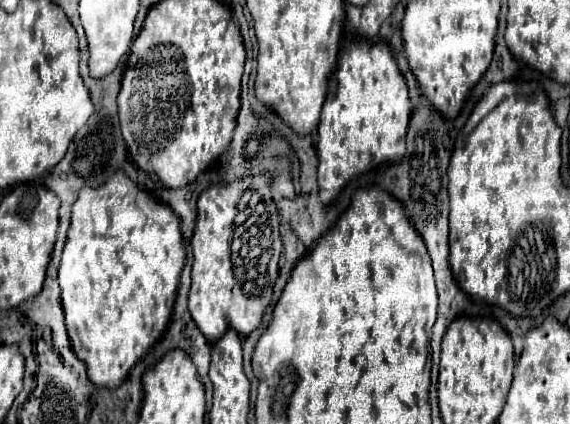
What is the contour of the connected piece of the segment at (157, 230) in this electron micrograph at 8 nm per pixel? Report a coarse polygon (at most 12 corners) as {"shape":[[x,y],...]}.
{"shape":[[83,188],[59,266],[71,348],[117,388],[169,324],[179,216]]}

